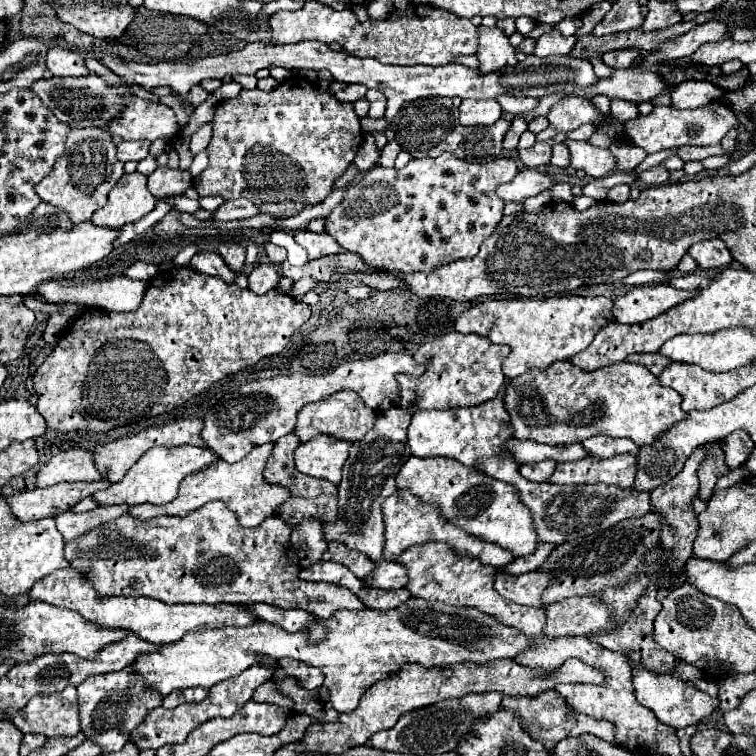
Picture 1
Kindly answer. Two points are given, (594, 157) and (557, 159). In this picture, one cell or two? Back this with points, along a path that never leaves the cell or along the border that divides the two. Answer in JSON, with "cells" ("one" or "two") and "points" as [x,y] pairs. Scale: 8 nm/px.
{"cells":"two","points":[[565,141],[566,146],[570,151],[570,169]]}

